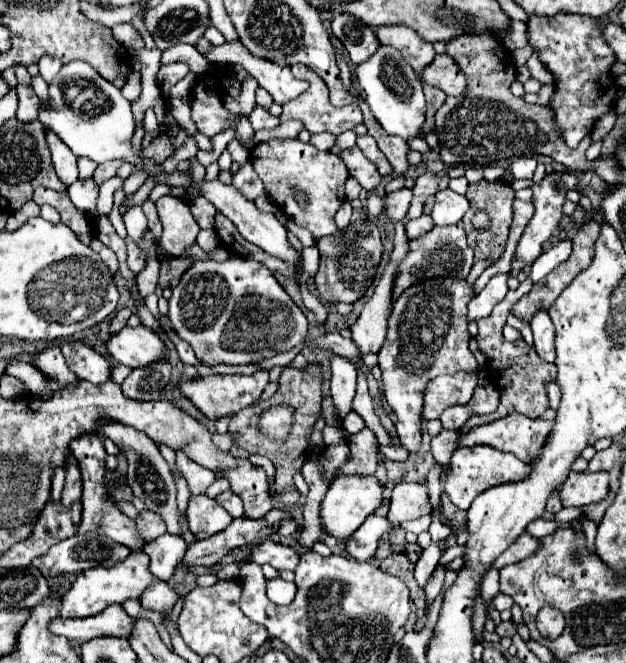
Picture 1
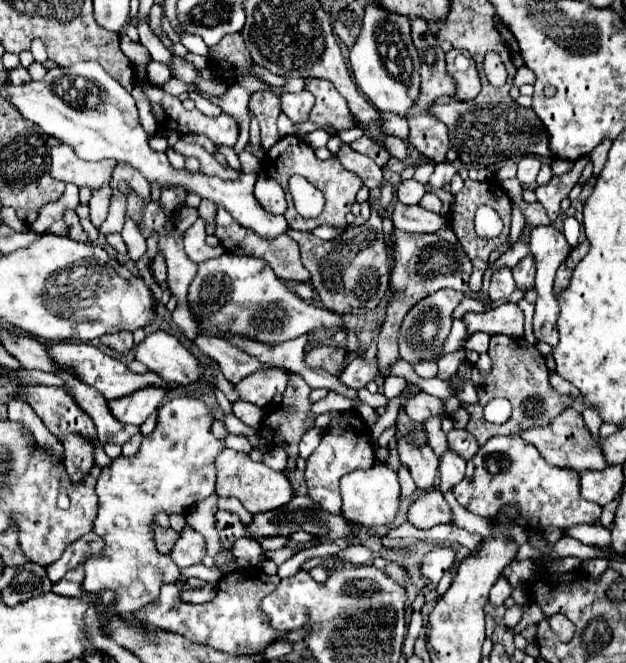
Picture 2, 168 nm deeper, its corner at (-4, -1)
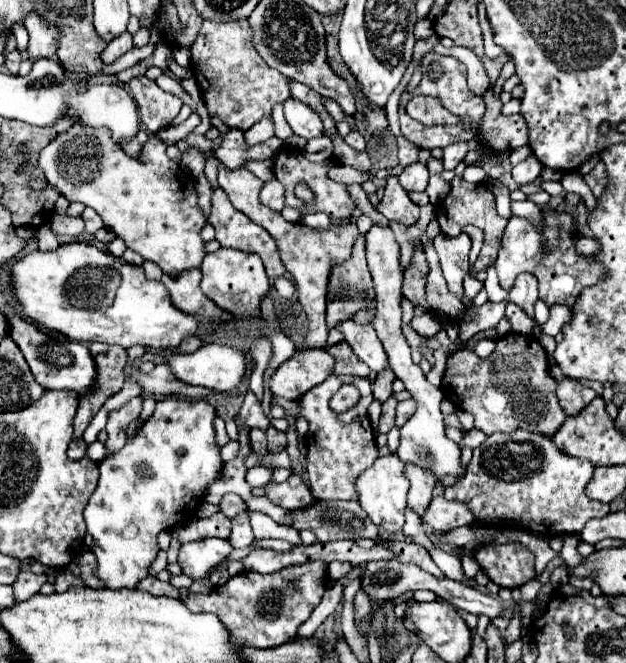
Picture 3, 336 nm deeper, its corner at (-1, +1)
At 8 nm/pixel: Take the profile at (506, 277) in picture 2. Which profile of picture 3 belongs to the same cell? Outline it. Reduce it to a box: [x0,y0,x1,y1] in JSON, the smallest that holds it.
[495,207,603,307]

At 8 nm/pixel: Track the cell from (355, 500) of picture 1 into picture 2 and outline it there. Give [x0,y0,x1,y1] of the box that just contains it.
[342,463,400,527]

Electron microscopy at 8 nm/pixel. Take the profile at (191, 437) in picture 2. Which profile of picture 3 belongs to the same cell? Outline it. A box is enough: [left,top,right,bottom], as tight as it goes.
[85,397,223,589]

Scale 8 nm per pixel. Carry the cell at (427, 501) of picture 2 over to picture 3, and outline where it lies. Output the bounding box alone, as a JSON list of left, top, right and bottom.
[421,497,475,533]

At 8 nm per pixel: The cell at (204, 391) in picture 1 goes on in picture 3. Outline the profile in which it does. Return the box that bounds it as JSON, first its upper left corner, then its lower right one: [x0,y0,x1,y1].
[269,349,333,399]

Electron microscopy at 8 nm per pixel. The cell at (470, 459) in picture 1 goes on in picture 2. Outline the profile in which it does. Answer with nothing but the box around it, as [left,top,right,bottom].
[452,435,602,531]

